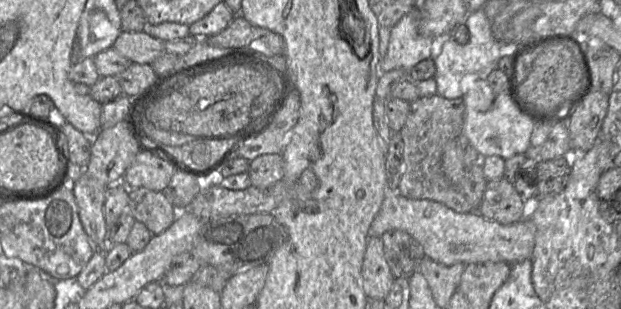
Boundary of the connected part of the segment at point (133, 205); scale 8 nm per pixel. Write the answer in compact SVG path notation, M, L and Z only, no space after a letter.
M138 188L133 189L128 197L128 211L136 221L143 223L153 235L168 229L179 214L179 210L162 191Z

